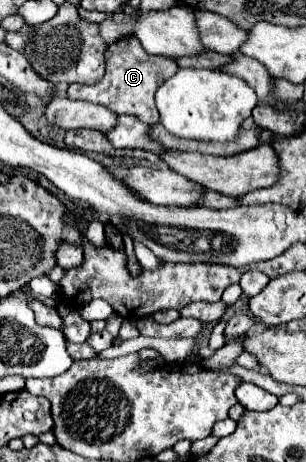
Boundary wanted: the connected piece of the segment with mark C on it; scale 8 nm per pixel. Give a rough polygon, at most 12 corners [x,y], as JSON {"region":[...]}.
{"region":[[135,35],[107,49],[105,77],[69,85],[119,115],[155,125],[153,95],[179,71]]}

